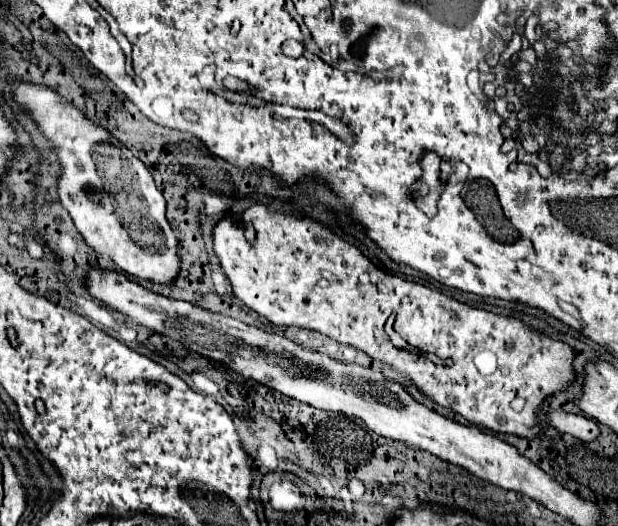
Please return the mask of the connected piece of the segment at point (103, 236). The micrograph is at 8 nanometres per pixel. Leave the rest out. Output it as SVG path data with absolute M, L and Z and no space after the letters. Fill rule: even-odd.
M18 84L16 100L26 104L42 134L58 146L56 152L62 162L62 178L58 182L60 202L70 212L86 244L94 252L110 256L128 276L154 284L174 284L180 272L178 238L166 220L162 192L156 188L146 166L110 132L92 124L74 106L66 106L52 88ZM82 152L88 152L88 162L82 162Z

